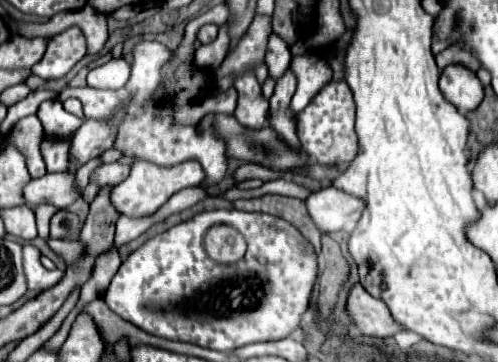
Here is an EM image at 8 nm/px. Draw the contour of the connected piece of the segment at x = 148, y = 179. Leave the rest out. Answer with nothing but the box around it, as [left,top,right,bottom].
[111,161,205,217]

